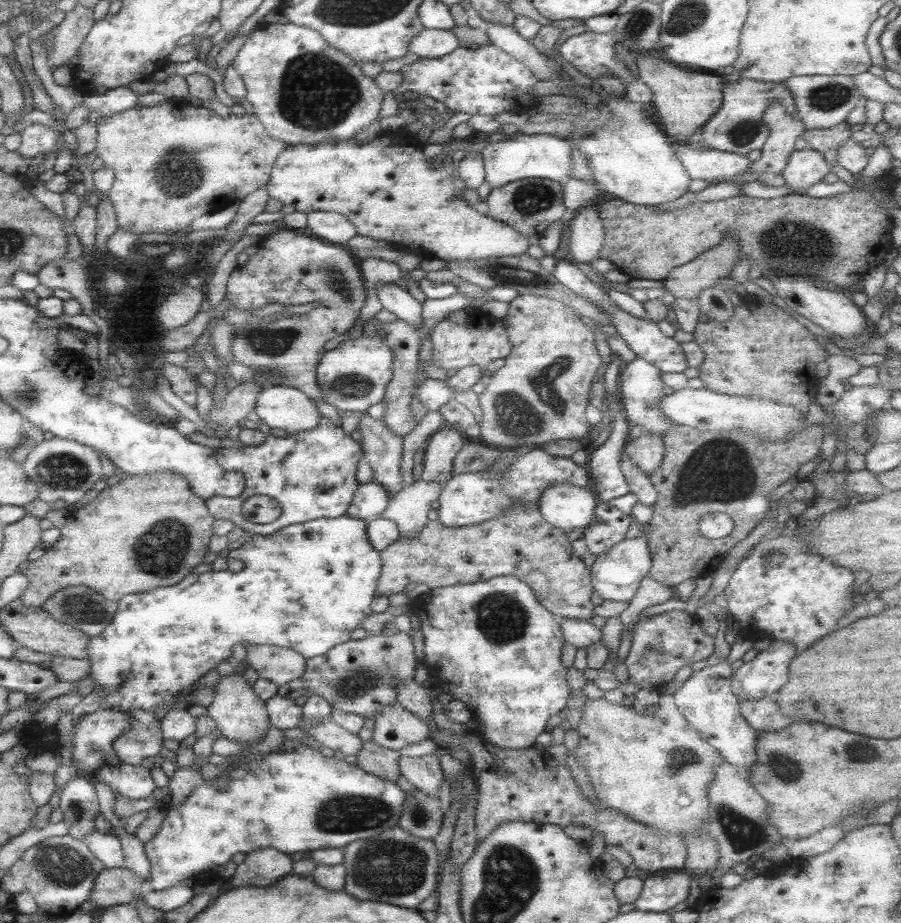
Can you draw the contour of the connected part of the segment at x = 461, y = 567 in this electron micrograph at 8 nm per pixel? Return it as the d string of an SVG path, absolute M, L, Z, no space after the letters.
M533 502L515 504L502 516L472 526L450 528L439 520L429 520L416 536L412 538L400 536L396 542L381 550L380 556L382 566L376 586L377 596L400 594L410 583L422 583L426 584L428 589L438 589L454 584L488 581L490 578L515 577L530 586L540 605L558 619L589 621L594 617L590 569L586 567L582 558L572 553L567 533L546 522L538 506Z

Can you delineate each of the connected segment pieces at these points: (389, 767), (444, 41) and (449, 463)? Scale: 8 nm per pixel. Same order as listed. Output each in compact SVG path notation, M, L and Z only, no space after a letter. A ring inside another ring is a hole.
M372 741L363 742L360 752L356 754L356 766L378 778L395 782L401 777L398 759L400 752Z
M425 28L415 34L409 42L408 55L416 59L435 59L450 54L459 47L458 39L451 30L430 30Z
M442 426L434 432L424 448L421 480L433 480L439 484L446 484L453 476L453 460L463 447L466 438L457 429Z

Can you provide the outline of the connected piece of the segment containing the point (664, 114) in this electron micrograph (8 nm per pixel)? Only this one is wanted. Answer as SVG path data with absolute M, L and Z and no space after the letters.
M655 53L634 55L639 70L639 79L652 90L652 102L656 115L664 126L665 134L674 143L690 143L700 129L722 107L723 86L718 76L706 76L706 72L680 68Z

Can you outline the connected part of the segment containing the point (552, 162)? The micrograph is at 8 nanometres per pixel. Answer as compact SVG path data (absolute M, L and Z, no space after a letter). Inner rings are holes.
M515 134L492 139L480 147L485 167L485 181L495 190L524 178L544 178L564 183L570 177L570 145L566 139L546 134Z

